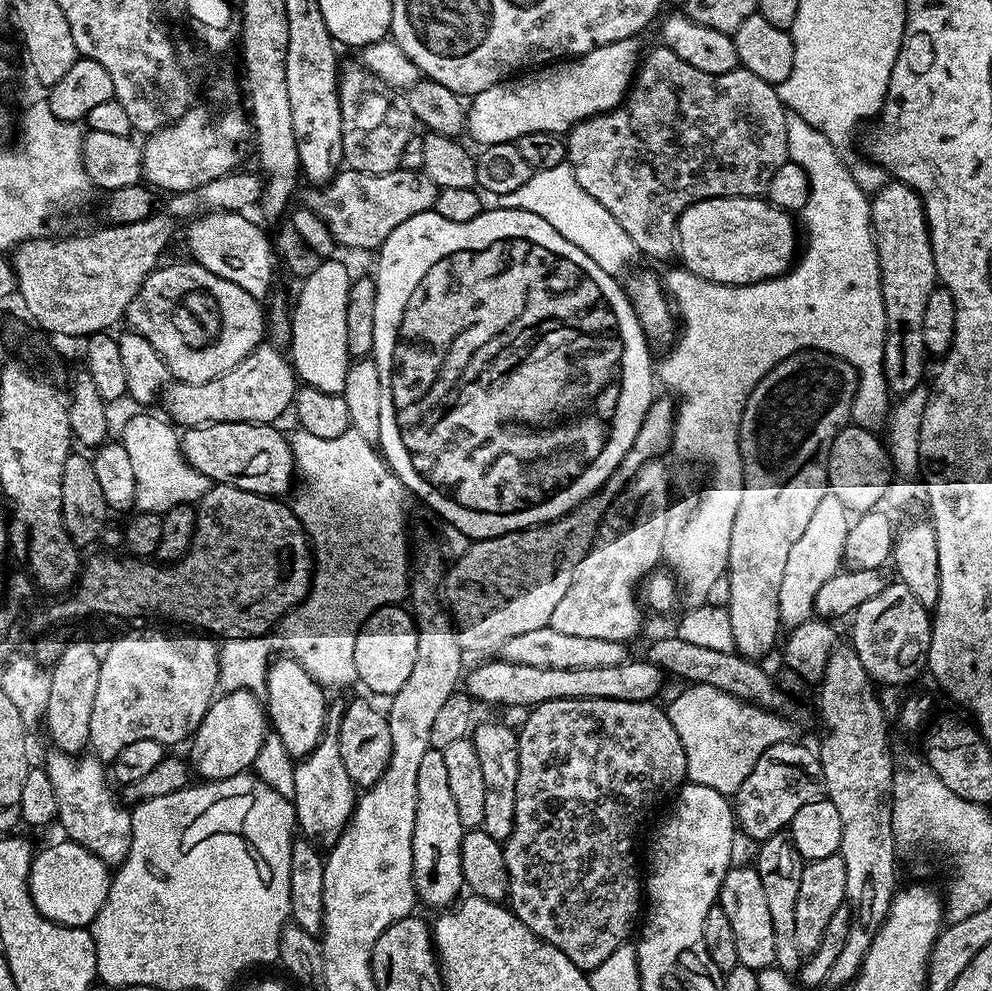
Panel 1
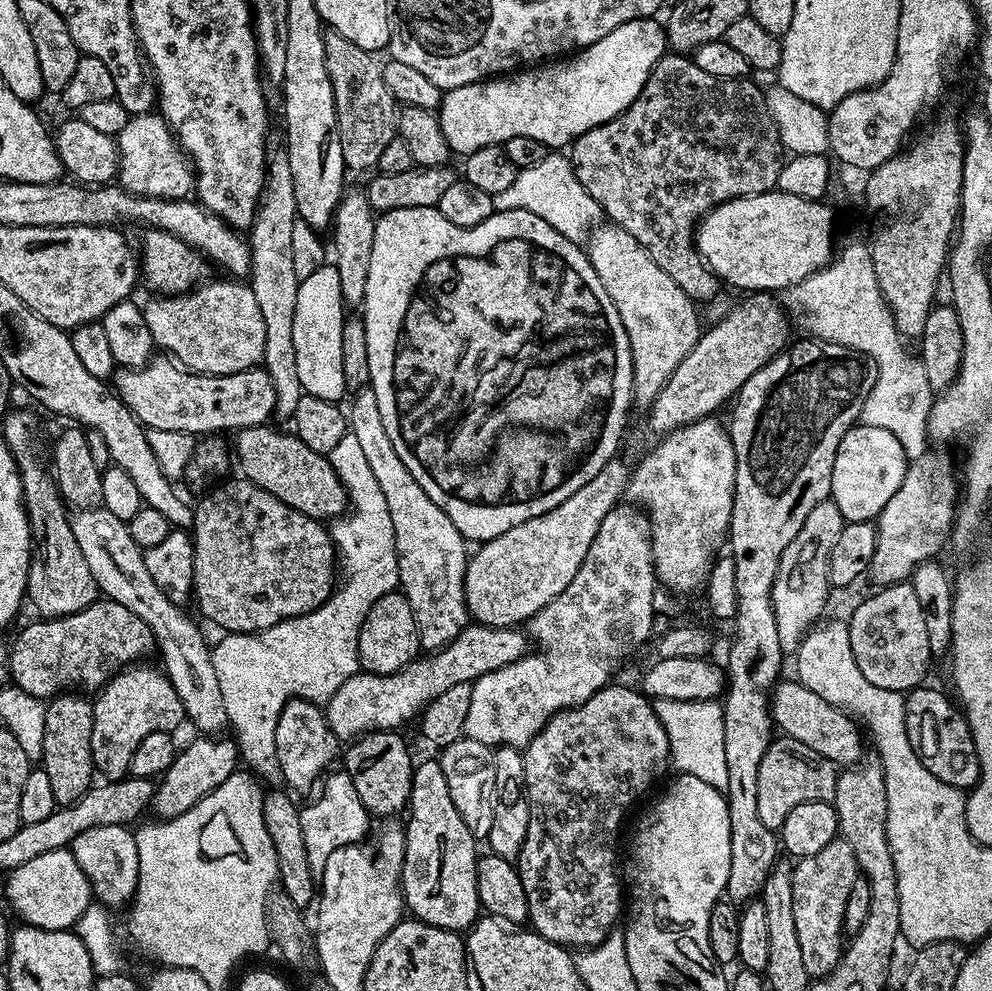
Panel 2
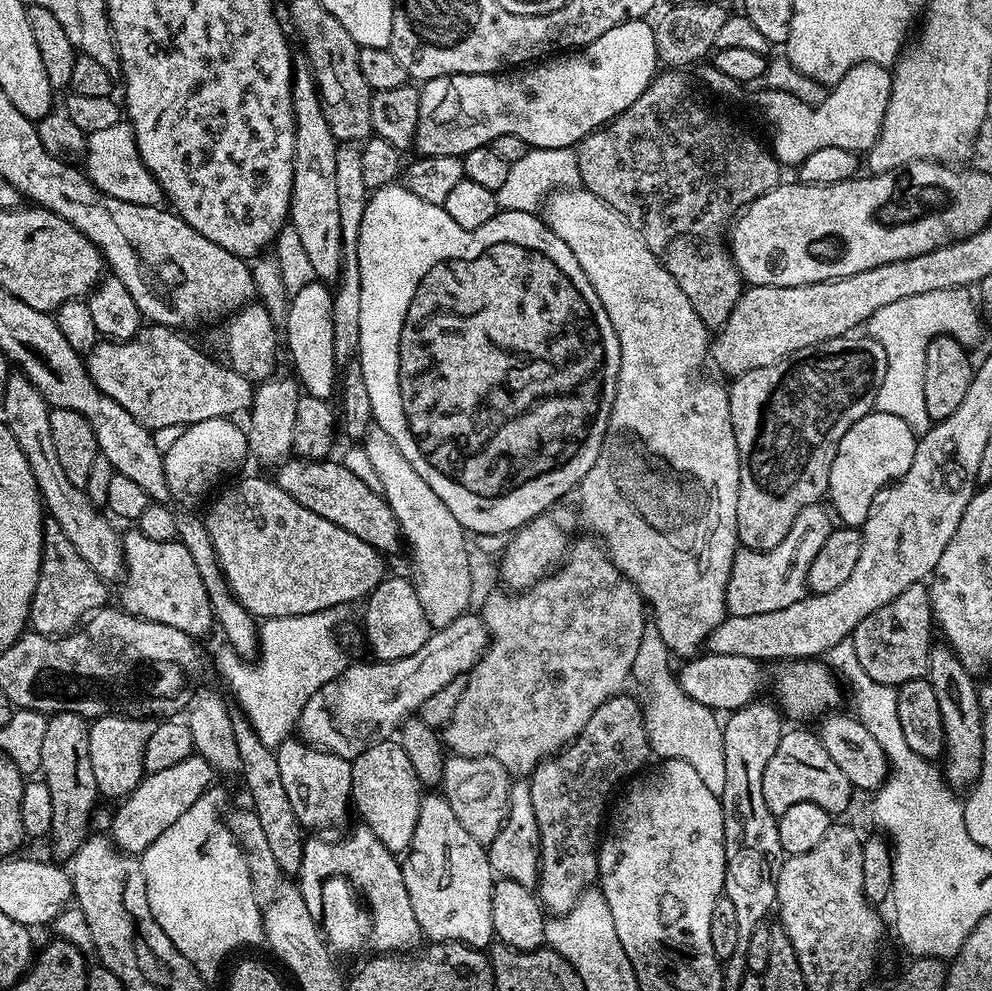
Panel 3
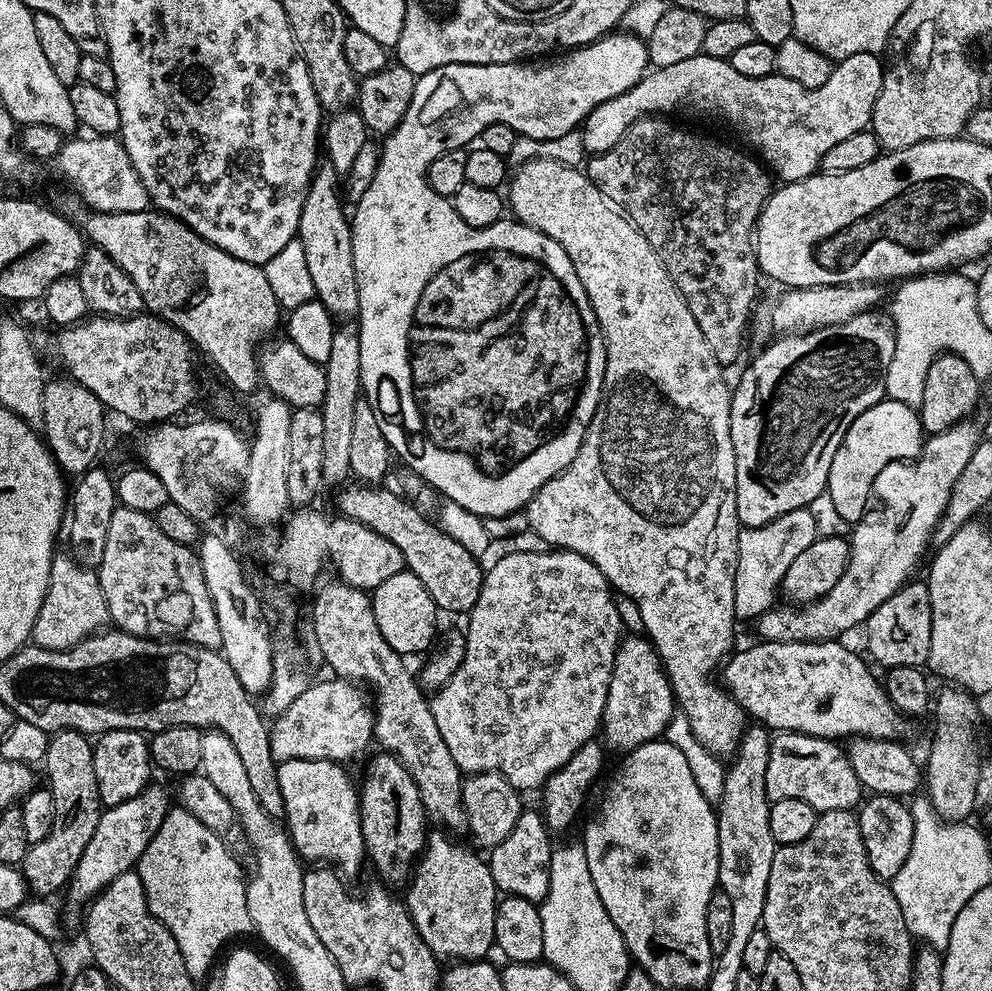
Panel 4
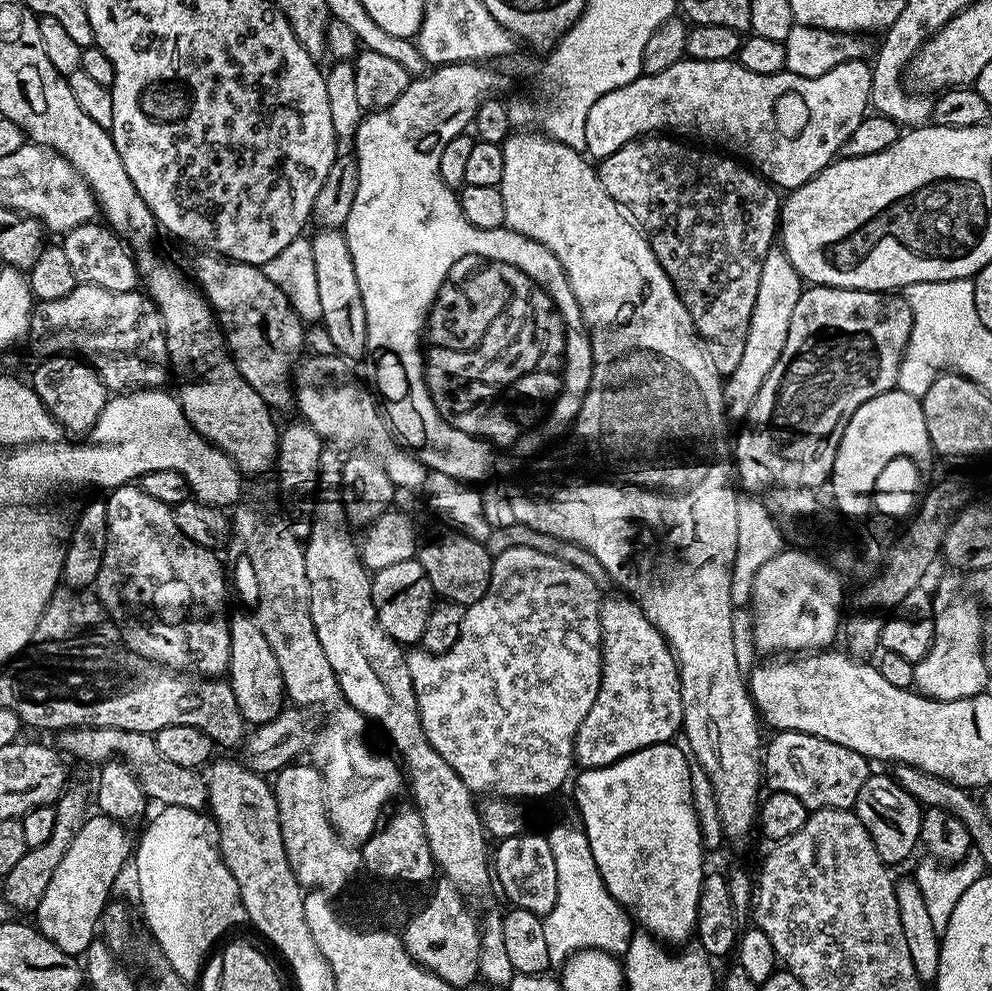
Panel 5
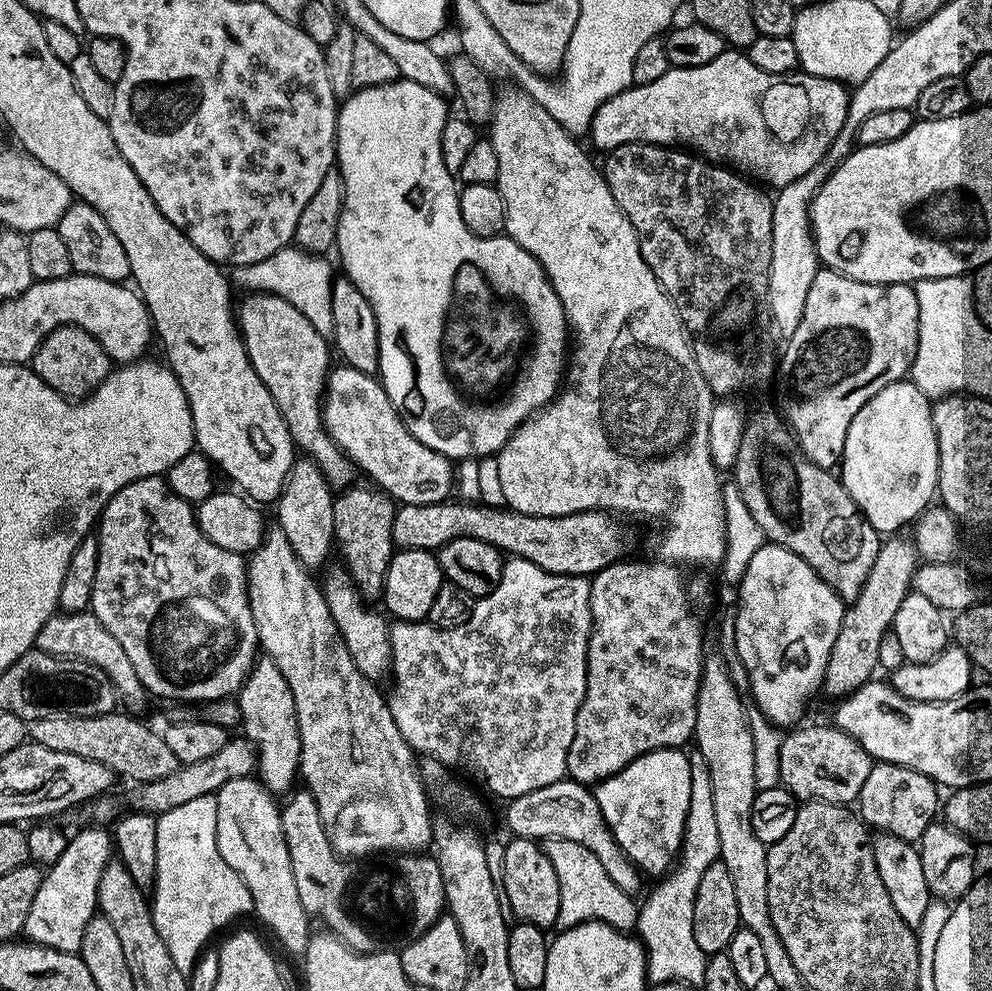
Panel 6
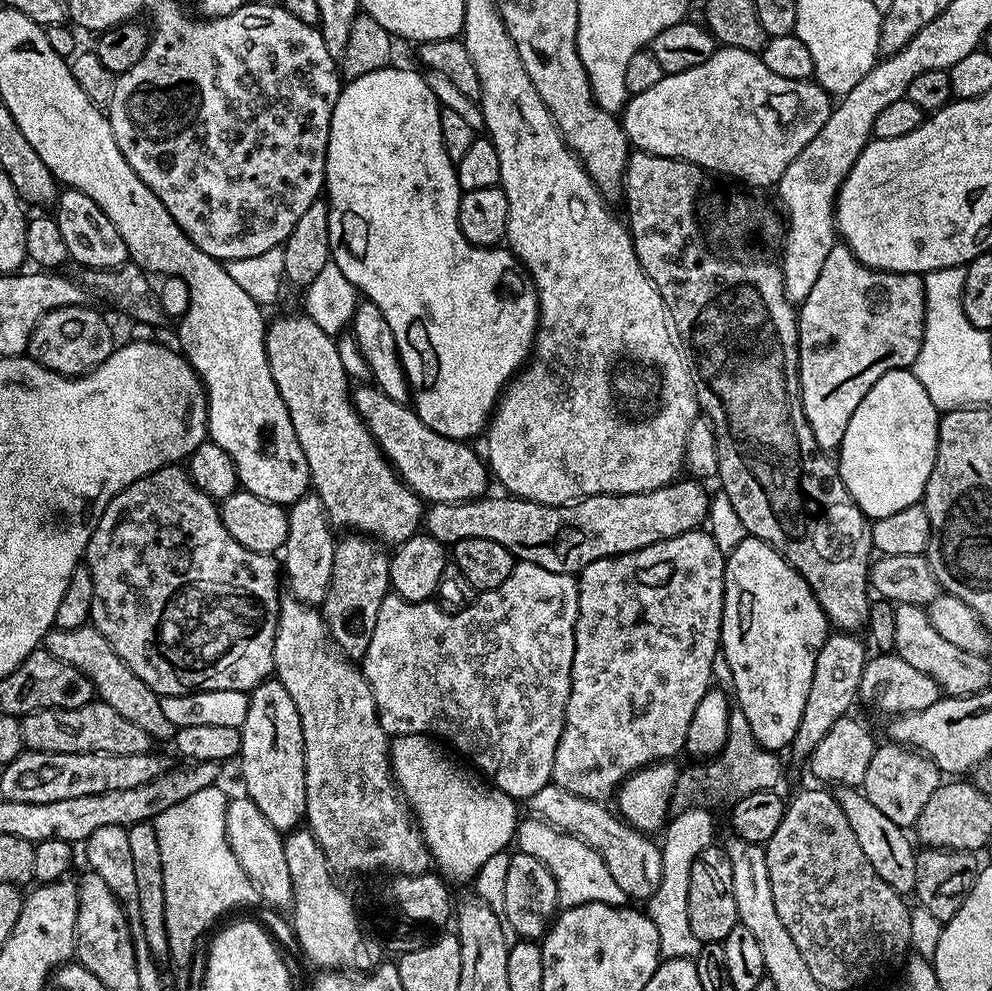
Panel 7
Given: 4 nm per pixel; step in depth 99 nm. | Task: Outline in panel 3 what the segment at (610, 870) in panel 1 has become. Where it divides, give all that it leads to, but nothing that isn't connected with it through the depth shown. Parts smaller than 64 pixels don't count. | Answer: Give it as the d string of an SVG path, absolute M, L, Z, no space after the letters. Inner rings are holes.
M621 694L602 702L602 706L594 710L594 718L590 718L590 722L580 735L561 752L541 762L530 774L530 798L534 801L534 815L538 818L540 835L538 895L545 913L552 916L561 916L569 912L581 894L597 883L602 825L613 799L612 791L631 781L649 763L647 760L650 749L648 735L644 729L644 710L637 697L635 700L628 695Z

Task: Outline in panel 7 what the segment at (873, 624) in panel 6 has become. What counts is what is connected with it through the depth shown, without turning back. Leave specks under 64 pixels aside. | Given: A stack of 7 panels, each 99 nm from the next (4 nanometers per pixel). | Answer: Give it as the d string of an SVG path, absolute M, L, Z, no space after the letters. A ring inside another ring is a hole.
M833 631L818 650L814 662L814 678L810 678L810 695L806 697L806 710L802 710L802 722L798 722L798 734L794 734L790 745L790 753L796 760L811 761L814 750L822 738L838 722L838 718L849 715L853 711L852 703L857 703L860 695L862 672L870 659L870 652L864 649L859 635Z

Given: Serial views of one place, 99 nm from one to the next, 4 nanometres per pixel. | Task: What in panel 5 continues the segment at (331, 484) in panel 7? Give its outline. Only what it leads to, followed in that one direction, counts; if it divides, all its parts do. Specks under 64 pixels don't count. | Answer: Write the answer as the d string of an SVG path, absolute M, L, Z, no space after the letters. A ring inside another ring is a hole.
M215 254L197 256L200 257L192 264L193 273L191 272L191 275L216 314L216 322L224 334L228 351L232 353L232 360L236 363L238 374L266 401L269 408L273 410L291 409L294 404L294 369L306 348L305 321L301 320L300 315L292 309L286 294L282 294L282 290L278 290L278 286L274 286L274 282L266 278L263 267L243 264Z

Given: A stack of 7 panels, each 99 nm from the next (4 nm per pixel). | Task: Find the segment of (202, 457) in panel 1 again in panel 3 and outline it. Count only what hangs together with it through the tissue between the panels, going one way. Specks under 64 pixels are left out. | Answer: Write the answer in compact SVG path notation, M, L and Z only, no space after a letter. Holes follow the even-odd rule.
M289 458L275 469L274 479L276 485L294 502L302 502L306 510L314 510L318 518L326 518L326 522L334 522L334 526L342 526L342 530L350 530L354 538L362 538L370 546L374 546L381 554L396 552L402 548L402 533L400 524L394 518L394 510L385 502L383 495L373 485L362 482L354 470L348 468L347 463L336 461L336 458L327 460L301 460L299 458Z

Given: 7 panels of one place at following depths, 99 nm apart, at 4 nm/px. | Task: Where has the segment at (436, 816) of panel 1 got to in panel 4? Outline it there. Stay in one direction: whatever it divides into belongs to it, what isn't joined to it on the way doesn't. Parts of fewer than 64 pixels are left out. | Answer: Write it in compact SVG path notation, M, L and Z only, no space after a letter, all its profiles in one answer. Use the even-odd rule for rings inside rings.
M432 830L429 831L425 841L424 841L424 851L420 853L420 859L416 862L416 867L412 873L412 878L410 883L407 885L406 893L406 903L408 906L408 913L412 916L412 921L414 926L418 930L418 934L422 934L422 942L426 942L426 946L430 946L430 950L438 958L443 958L444 956L448 959L448 962L467 962L470 960L483 960L489 954L488 951L493 951L496 939L494 938L494 918L496 917L496 905L498 903L498 889L494 878L490 874L488 869L487 859L475 856L468 848L463 848L456 840L451 840L449 833L444 830Z

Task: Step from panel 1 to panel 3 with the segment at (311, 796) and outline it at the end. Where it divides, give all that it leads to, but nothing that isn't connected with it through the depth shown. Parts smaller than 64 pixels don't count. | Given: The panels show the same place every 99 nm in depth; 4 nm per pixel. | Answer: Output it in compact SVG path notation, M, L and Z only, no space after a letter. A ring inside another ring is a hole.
M363 822L357 823L341 840L323 840L323 835L312 834L305 839L302 852L302 866L298 877L298 887L306 910L314 917L322 917L322 886L331 876L342 876L349 880L362 897L363 903L372 913L371 943L376 943L375 951L380 954L407 954L419 949L422 933L418 918L410 903L410 893L406 890L404 869L397 853L386 850Z

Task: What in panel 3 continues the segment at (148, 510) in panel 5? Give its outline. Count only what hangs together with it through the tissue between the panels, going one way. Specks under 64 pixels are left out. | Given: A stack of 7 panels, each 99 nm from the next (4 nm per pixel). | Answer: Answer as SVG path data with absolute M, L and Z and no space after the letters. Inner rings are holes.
M135 530L125 531L122 539L128 584L119 585L119 607L144 620L174 626L174 630L182 630L193 638L201 638L214 628L212 607L206 586L202 586L202 574L198 574L198 566L194 566L194 558L190 558L190 550L186 550L184 544L177 539L154 542Z

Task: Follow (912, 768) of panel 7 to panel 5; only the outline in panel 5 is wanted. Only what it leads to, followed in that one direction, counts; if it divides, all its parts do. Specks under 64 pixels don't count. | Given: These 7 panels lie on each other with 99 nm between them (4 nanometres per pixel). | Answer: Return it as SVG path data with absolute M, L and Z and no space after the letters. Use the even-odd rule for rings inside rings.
M869 775L862 790L858 790L854 811L862 822L862 826L866 826L866 830L885 864L889 866L900 864L915 848L918 848L922 806L906 790L902 790L902 786L898 786L895 775Z

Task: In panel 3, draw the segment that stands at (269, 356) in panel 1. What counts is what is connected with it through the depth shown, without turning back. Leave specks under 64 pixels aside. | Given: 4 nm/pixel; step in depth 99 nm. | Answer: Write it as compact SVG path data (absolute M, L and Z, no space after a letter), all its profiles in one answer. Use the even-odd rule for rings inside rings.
M149 323L134 338L123 342L100 342L90 353L90 378L102 394L114 398L140 423L155 430L164 426L187 426L206 418L236 418L252 407L253 381L199 352L177 329Z

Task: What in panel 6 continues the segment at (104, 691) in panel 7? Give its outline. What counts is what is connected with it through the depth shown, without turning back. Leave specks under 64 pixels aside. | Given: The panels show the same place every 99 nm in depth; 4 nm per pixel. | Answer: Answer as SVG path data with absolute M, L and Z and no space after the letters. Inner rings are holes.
M90 610L53 614L42 626L42 630L38 630L35 647L51 656L81 660L98 666L115 685L119 699L129 704L129 709L144 708L148 700L150 701L150 693L142 686L138 674L134 674L134 666L130 666L130 658L126 658L122 645L114 639L114 634L110 634L110 630L106 630L106 626L102 626L102 622L98 622L96 615Z

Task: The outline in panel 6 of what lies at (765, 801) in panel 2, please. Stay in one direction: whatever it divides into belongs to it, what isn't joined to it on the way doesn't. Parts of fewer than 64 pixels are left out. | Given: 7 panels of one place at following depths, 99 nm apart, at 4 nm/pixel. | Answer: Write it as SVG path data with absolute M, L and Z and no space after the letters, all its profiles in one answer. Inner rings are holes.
M824 724L804 727L793 727L780 744L780 784L800 802L821 800L848 806L859 801L860 791L874 763L872 757L866 754L866 750L862 750L858 742L854 742L854 738L850 738L850 734L838 727L827 728Z

